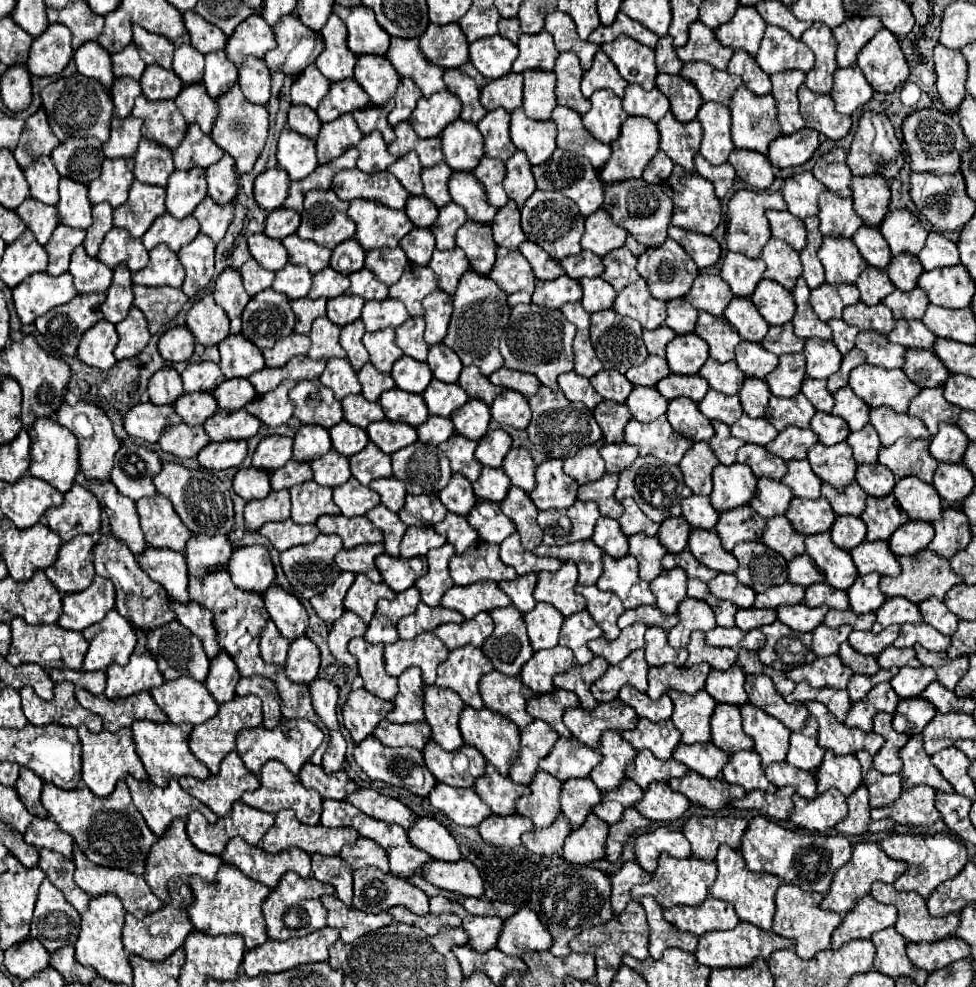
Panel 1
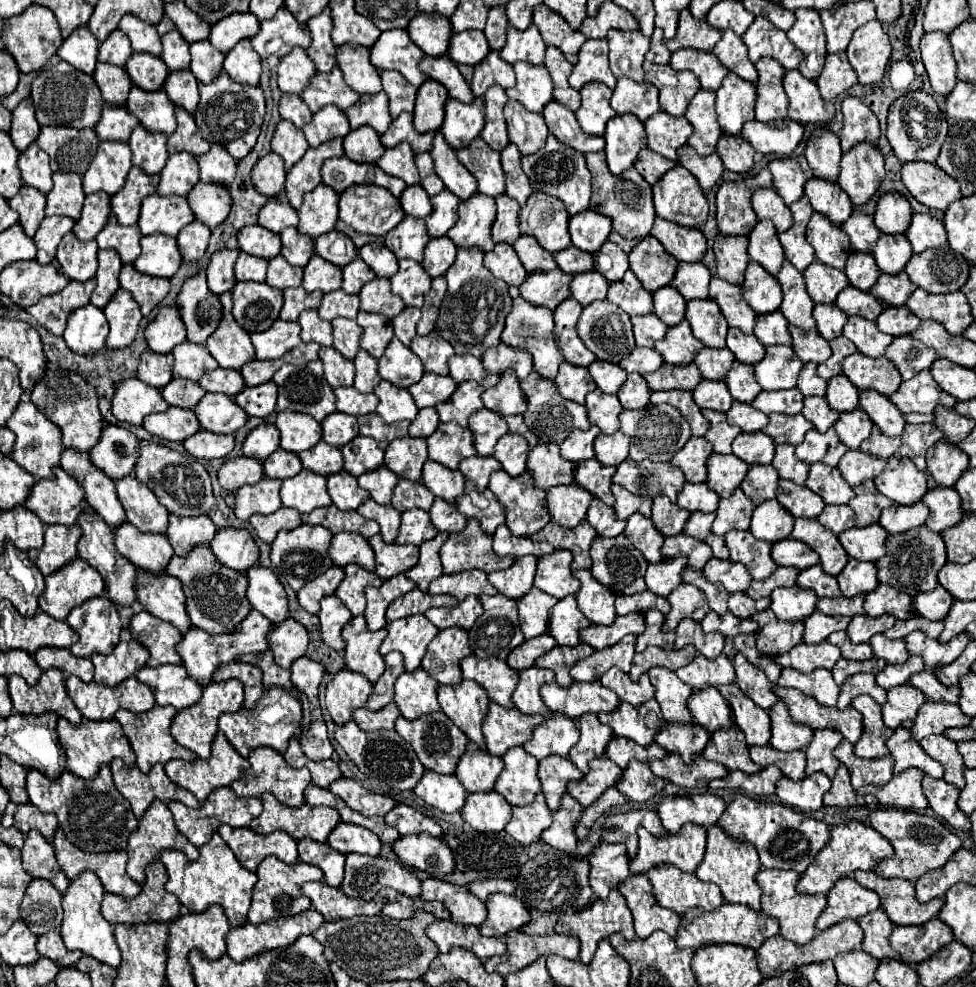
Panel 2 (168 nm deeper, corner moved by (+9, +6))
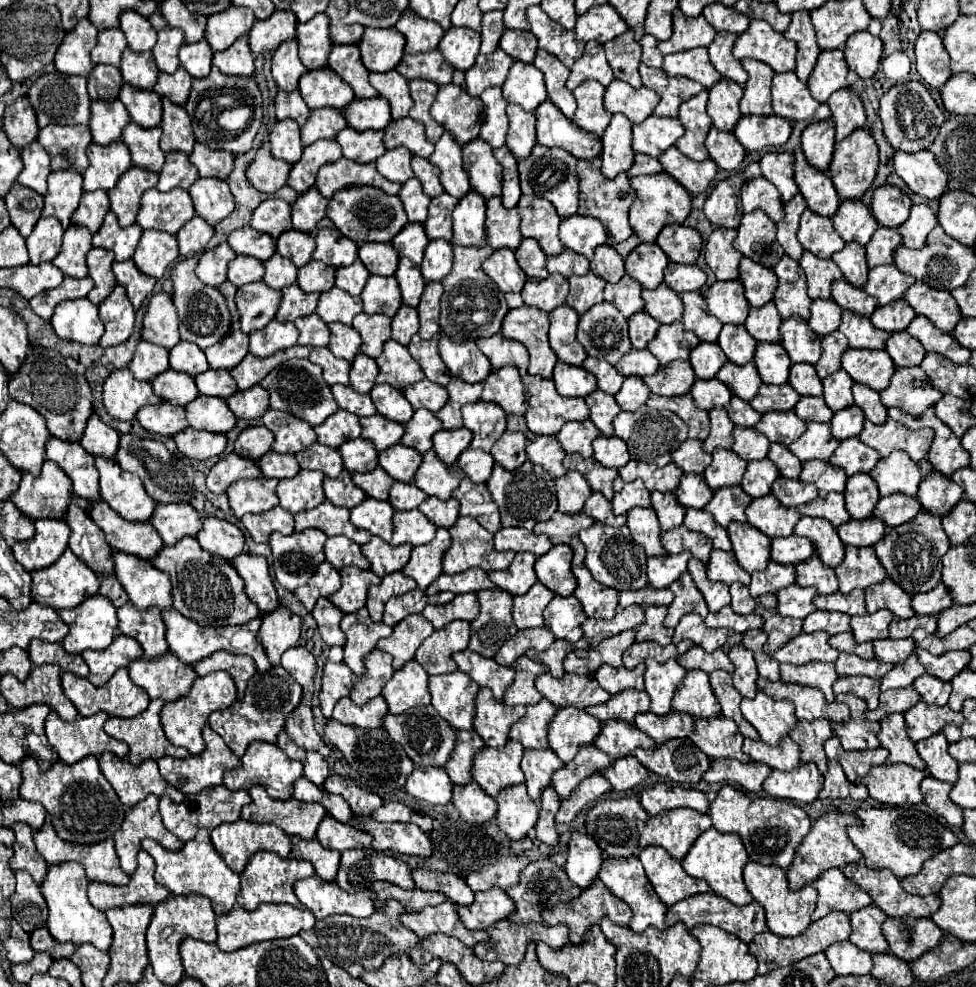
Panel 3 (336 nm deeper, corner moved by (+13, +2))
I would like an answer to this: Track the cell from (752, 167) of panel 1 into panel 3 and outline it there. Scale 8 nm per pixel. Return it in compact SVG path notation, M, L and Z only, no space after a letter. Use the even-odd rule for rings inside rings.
M712 127L706 137L706 149L716 165L726 171L738 169L744 159L744 147L732 131L718 131L716 127Z

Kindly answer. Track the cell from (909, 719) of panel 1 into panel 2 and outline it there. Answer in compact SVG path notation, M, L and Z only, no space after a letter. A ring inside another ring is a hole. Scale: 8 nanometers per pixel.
M908 683L902 687L888 689L888 703L882 707L884 723L890 729L896 729L900 723L916 719L916 713L924 703L926 703L924 693Z

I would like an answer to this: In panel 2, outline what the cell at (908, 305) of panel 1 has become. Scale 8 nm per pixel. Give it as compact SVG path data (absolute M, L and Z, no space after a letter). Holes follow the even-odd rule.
M902 271L898 275L882 273L876 281L876 285L868 293L872 293L886 307L902 307L908 301L908 297L914 293L914 289L916 289L916 285Z

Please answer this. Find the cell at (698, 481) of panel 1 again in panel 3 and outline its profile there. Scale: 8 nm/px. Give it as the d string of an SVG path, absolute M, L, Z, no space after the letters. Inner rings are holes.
M686 439L676 453L672 453L672 461L680 465L684 473L704 473L704 469L710 465L712 457L702 449L702 441L698 439Z

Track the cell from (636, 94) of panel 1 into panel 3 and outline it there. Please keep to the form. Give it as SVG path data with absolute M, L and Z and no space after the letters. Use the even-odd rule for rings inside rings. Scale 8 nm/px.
M614 79L604 93L604 109L610 113L626 115L634 125L648 119L658 105L658 93L646 87L632 89L628 83Z

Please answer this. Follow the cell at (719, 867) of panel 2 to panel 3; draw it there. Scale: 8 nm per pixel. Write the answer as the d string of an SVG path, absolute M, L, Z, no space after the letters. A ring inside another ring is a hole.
M710 827L694 841L692 849L686 853L686 857L680 863L682 863L684 871L690 873L692 877L708 881L710 889L716 895L726 897L728 901L732 901L736 905L748 905L754 901L742 879L742 869L748 863L748 855L736 833L720 833L714 827Z

